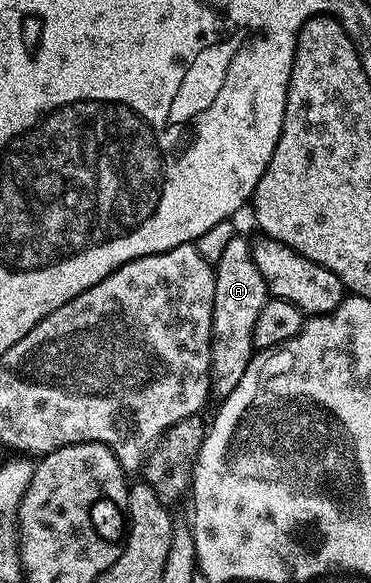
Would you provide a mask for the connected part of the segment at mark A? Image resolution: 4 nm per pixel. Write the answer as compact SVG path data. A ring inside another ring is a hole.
M235 234L232 242L228 242L213 270L216 294L210 331L210 387L213 395L221 398L236 390L236 382L240 382L244 370L248 370L248 362L254 357L256 320L260 318L260 310L264 310L268 293L260 270L256 270L254 245L242 234Z

